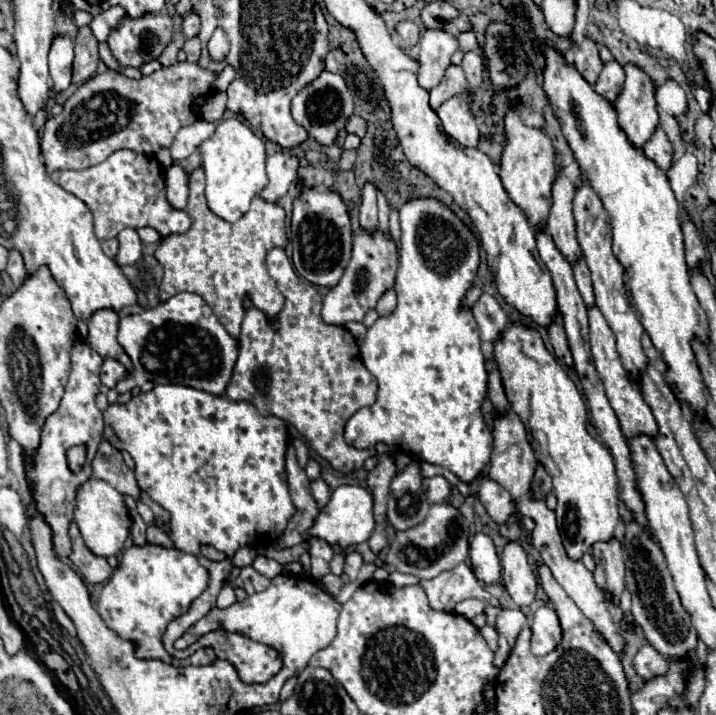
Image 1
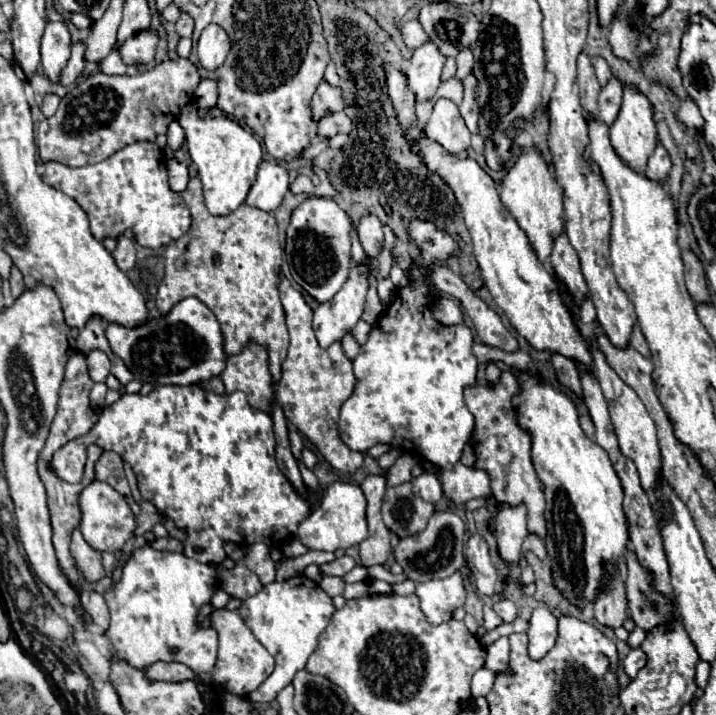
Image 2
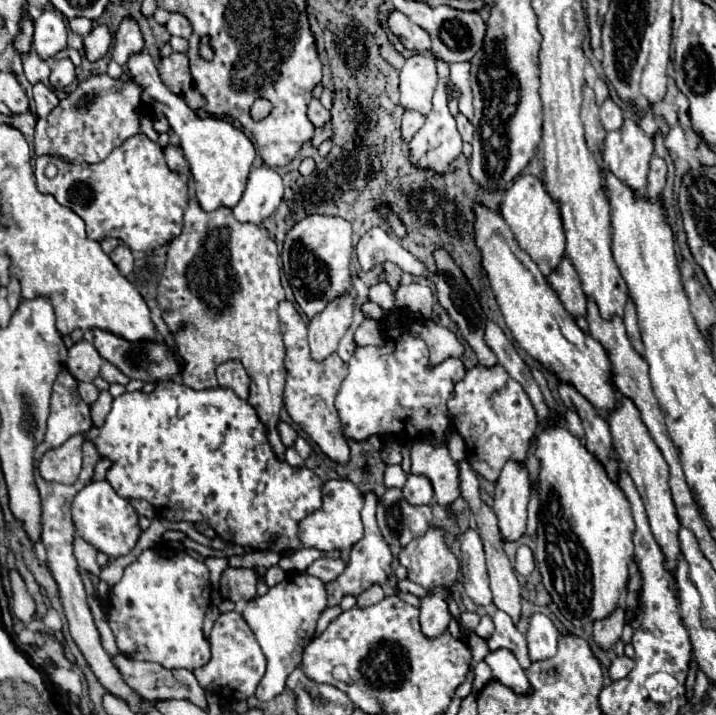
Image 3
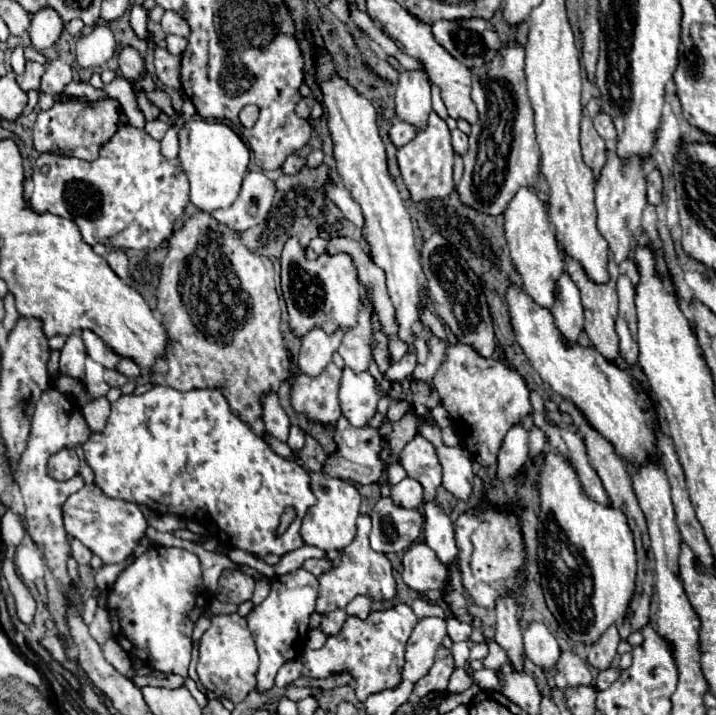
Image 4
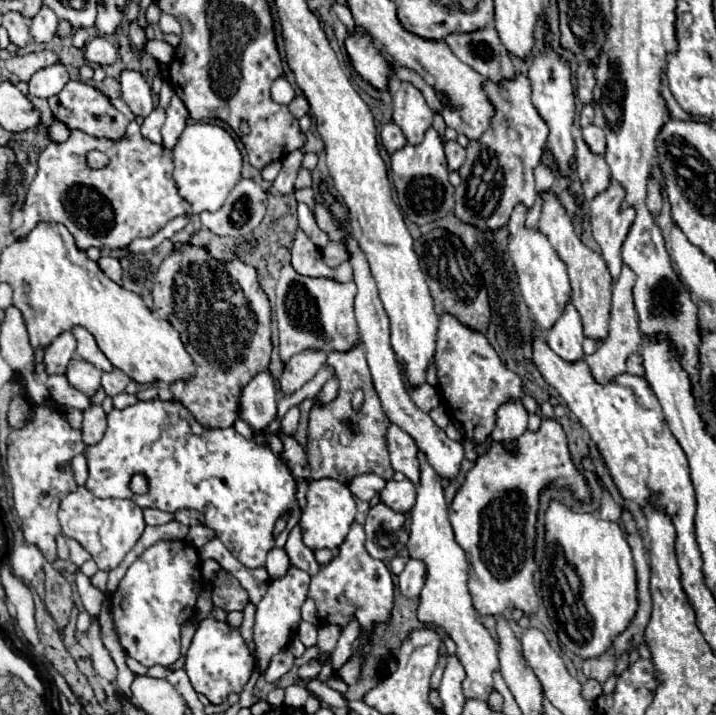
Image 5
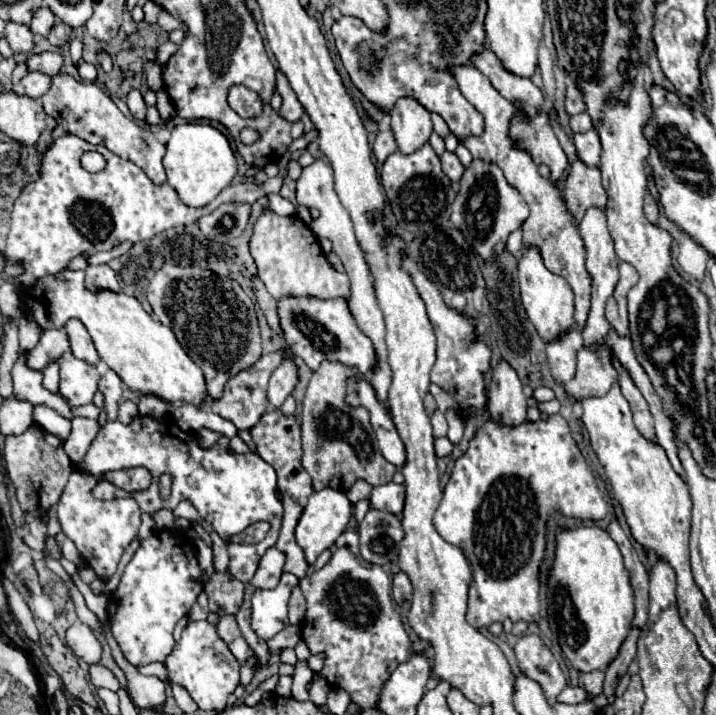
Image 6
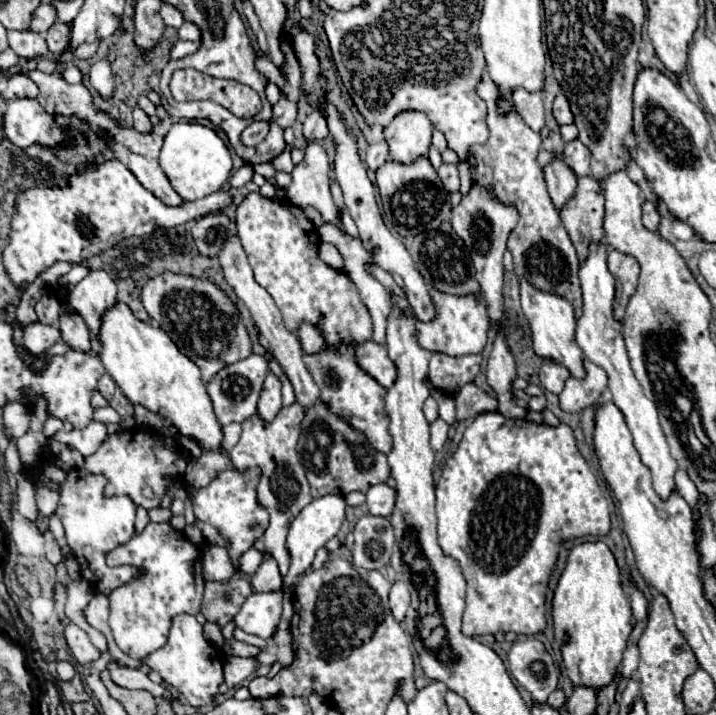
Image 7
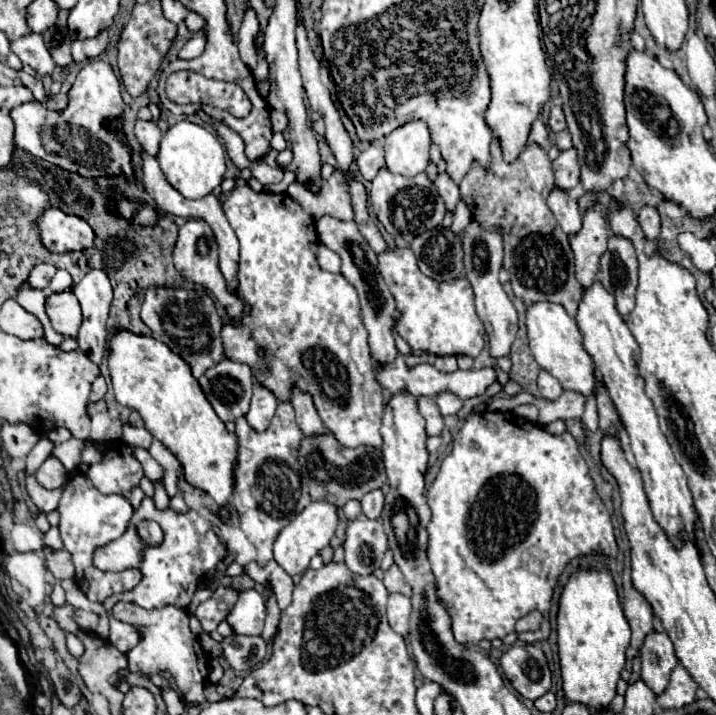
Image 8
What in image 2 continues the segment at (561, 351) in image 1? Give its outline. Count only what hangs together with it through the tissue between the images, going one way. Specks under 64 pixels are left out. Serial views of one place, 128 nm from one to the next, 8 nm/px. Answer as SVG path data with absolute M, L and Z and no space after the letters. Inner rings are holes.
M554 354L552 356L552 366L556 370L556 376L558 376L558 382L566 388L570 388L578 398L582 398L582 386L580 386L580 374L578 374L578 368L572 360L564 358L564 356L558 356Z

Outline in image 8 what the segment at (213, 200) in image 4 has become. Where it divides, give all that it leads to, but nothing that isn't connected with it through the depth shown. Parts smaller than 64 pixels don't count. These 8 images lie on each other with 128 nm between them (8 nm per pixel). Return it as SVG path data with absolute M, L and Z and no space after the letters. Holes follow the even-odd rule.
M182 120L174 124L160 142L158 152L158 164L166 176L166 180L184 196L190 200L202 198L210 192L214 192L226 172L226 152L218 138L208 132L204 126L192 124L188 120Z

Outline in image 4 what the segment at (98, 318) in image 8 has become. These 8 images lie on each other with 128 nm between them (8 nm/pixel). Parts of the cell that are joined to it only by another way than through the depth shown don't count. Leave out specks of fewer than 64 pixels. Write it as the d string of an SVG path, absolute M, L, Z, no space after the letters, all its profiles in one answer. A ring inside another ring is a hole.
M112 250L106 254L106 262L108 266L116 272L116 276L120 276L122 280L128 278L128 258L122 250Z

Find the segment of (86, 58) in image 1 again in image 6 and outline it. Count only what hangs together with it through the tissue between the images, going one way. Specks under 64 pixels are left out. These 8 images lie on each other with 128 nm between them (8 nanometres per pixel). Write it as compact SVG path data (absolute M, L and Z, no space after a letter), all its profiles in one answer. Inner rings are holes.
M28 72L18 84L12 86L12 92L14 92L14 94L20 94L20 96L40 98L40 96L48 90L48 84L50 84L50 78L48 78L46 74Z

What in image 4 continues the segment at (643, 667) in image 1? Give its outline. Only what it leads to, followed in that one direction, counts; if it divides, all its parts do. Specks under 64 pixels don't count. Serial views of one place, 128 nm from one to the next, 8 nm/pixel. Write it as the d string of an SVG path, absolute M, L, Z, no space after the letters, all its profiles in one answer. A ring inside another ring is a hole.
M612 666L612 668L608 668L608 670L604 670L604 672L600 672L598 674L598 678L594 680L594 686L596 686L596 690L606 690L616 678L620 676L620 672Z

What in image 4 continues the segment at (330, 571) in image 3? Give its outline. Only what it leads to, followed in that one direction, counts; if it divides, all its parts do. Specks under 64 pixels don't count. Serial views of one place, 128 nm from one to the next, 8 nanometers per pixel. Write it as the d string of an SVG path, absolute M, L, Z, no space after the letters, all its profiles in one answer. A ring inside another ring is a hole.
M326 558L326 560L306 560L304 564L302 564L302 568L304 570L308 570L308 572L312 572L314 576L320 576L320 574L324 574L328 568L332 568L332 562Z

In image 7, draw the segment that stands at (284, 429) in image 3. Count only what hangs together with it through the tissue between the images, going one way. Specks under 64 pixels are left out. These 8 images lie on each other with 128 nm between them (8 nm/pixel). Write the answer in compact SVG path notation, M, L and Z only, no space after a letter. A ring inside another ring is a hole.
M302 324L298 332L300 332L300 342L306 352L318 352L324 348L324 340L322 340L320 332L316 328L312 328L310 324ZM364 342L360 348L356 348L358 364L378 380L380 386L390 388L396 382L396 364L388 358L388 352L384 346L376 342ZM252 354L252 358L238 360L236 364L224 366L208 384L208 394L214 404L214 412L218 416L220 424L230 424L230 422L244 422L248 416L256 414L256 404L258 396L262 392L262 382L266 376L266 358L260 354Z

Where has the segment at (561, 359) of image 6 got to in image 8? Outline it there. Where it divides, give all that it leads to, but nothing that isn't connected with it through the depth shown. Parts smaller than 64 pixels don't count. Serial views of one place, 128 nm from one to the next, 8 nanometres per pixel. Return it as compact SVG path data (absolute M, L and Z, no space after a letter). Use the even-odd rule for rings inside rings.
M544 370L538 376L538 390L540 390L540 394L542 394L544 400L556 400L564 392L560 388L560 382L552 374L548 374Z

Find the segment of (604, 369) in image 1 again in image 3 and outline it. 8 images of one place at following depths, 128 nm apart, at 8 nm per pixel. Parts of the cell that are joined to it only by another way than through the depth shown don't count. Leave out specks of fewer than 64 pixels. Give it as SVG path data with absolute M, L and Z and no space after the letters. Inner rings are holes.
M622 398L620 408L610 414L608 424L610 424L616 456L622 462L622 466L626 468L626 472L630 474L630 478L644 502L652 534L664 552L664 568L670 574L674 574L678 556L680 556L680 542L678 542L680 522L676 520L676 508L674 508L670 486L668 486L668 464L664 464L664 456L660 456L660 450L656 448L654 440L648 436L648 430L644 428L644 422L640 420L640 412L632 404L632 400Z

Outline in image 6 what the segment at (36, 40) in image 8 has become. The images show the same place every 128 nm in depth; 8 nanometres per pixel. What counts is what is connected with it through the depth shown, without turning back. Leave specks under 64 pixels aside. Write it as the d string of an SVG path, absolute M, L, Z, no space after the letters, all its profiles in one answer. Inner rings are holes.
M6 24L6 40L18 54L30 54L34 48L34 34L24 24Z

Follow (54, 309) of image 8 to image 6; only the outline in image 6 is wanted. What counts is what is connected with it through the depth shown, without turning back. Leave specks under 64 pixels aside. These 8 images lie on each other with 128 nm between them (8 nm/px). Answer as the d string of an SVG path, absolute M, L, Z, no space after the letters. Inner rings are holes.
M70 320L66 324L66 332L68 332L68 340L70 340L70 350L76 358L86 360L90 364L96 364L100 360L94 342L86 330L86 326L80 320Z

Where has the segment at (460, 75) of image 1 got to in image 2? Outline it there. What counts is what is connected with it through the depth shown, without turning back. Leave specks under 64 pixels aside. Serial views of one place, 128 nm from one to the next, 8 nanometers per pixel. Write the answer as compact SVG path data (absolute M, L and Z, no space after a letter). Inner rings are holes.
M450 78L450 80L440 84L440 90L436 96L444 96L444 98L450 98L452 102L460 104L462 102L462 90L464 90L462 82L458 78ZM436 96L424 104L416 104L416 118L418 118L418 124L424 126L428 122L428 116L432 114L432 104L436 102Z

